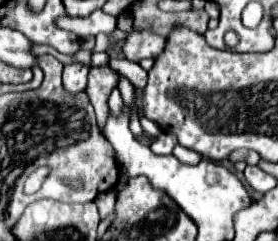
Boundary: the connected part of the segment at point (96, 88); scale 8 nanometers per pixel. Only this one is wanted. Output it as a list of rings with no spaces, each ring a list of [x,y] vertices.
[[[101,65],[101,67],[91,67],[89,71],[89,85],[87,85],[87,95],[89,99],[93,101],[93,107],[95,107],[95,113],[97,113],[97,125],[103,133],[105,129],[105,123],[107,123],[107,99],[109,99],[109,93],[119,85],[119,73],[113,71],[111,67],[107,65]]]

